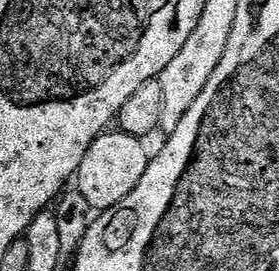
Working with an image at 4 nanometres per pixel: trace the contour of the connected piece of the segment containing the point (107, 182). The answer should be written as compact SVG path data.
M120 130L106 131L92 142L75 175L76 189L86 198L92 211L109 210L134 191L151 161L145 145L142 139Z

